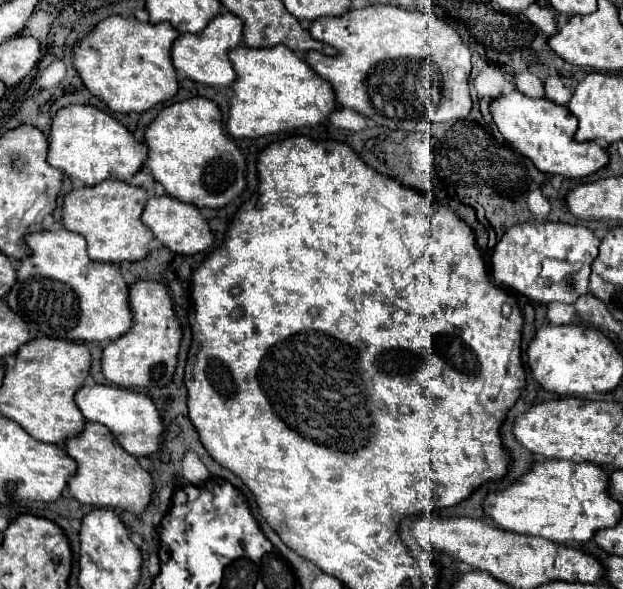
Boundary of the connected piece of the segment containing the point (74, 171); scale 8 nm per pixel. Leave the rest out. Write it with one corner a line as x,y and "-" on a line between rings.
68,106
54,116
48,162
86,186
96,186
104,180
130,180
142,170
146,158
148,148
126,126
96,106

